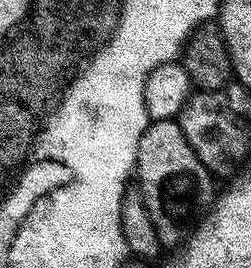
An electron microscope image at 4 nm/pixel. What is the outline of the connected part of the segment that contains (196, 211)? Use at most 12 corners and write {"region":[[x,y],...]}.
{"region":[[150,120],[135,185],[162,246],[180,246],[215,196],[176,120]]}

